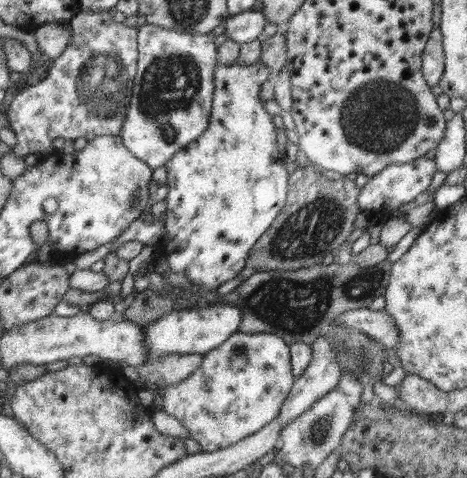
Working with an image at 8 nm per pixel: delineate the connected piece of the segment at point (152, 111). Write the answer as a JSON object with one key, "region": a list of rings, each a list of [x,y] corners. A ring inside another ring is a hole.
{"region":[[[147,23],[137,30],[138,68],[131,88],[129,109],[118,136],[130,153],[152,169],[165,166],[174,153],[194,143],[208,128],[214,94],[214,70],[218,64],[218,48],[214,39],[212,32],[192,35]]]}

